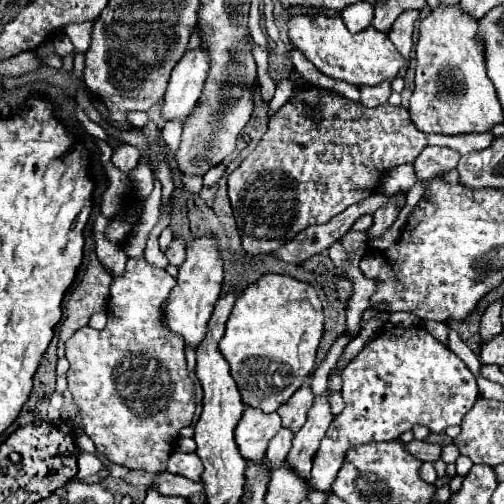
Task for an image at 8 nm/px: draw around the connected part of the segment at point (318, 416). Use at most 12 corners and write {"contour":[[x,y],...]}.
{"contour":[[340,374],[314,400],[306,424],[294,436],[286,464],[304,480],[332,422],[328,394],[342,388]]}

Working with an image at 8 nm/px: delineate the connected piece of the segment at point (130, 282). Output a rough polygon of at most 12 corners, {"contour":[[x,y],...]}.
{"contour":[[128,258],[106,328],[66,342],[78,420],[164,472],[194,416],[176,278]]}

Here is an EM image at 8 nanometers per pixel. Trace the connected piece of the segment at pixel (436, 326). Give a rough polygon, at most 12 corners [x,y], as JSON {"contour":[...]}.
{"contour":[[436,320],[420,322],[448,348],[448,326]]}

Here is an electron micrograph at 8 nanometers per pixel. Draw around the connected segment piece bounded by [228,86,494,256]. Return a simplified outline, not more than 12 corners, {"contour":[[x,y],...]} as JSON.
{"contour":[[313,86],[228,176],[246,254],[368,198],[426,146],[404,106]]}

